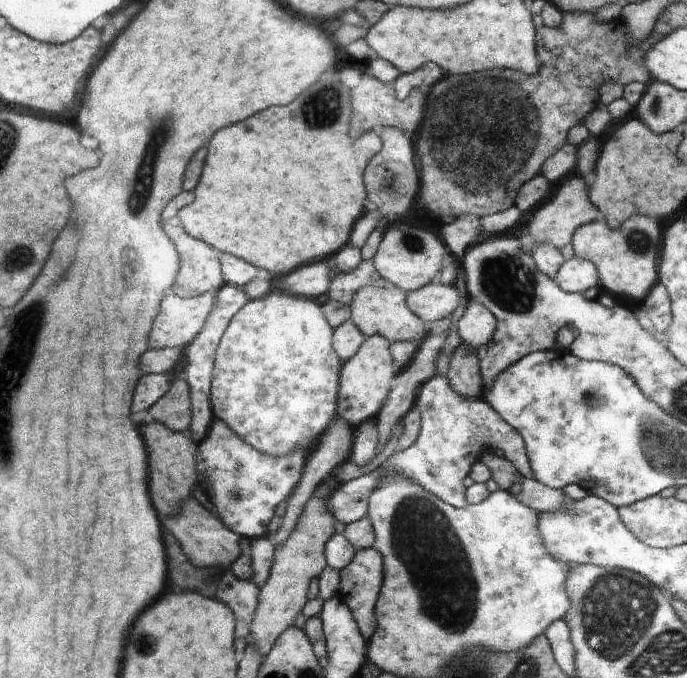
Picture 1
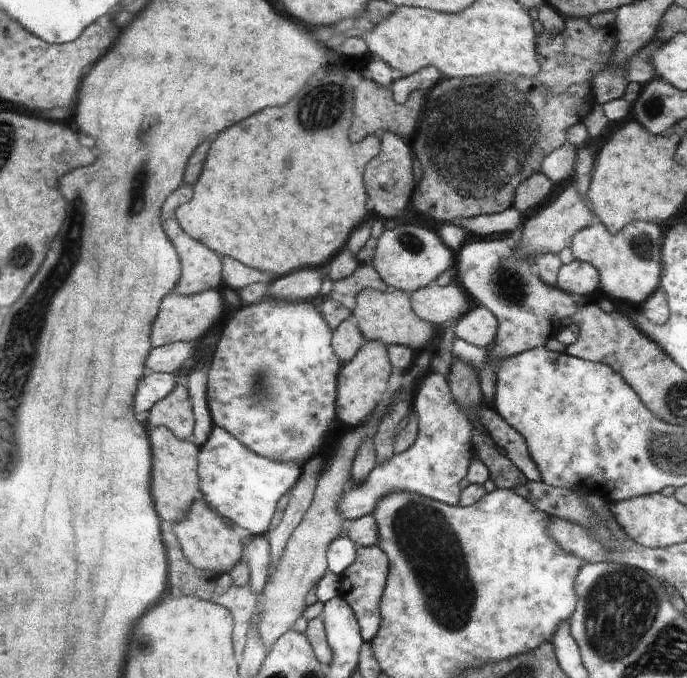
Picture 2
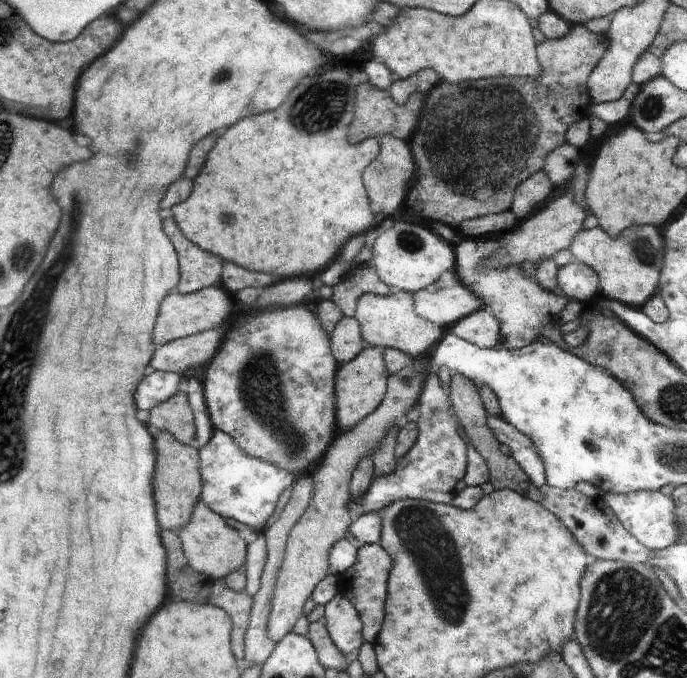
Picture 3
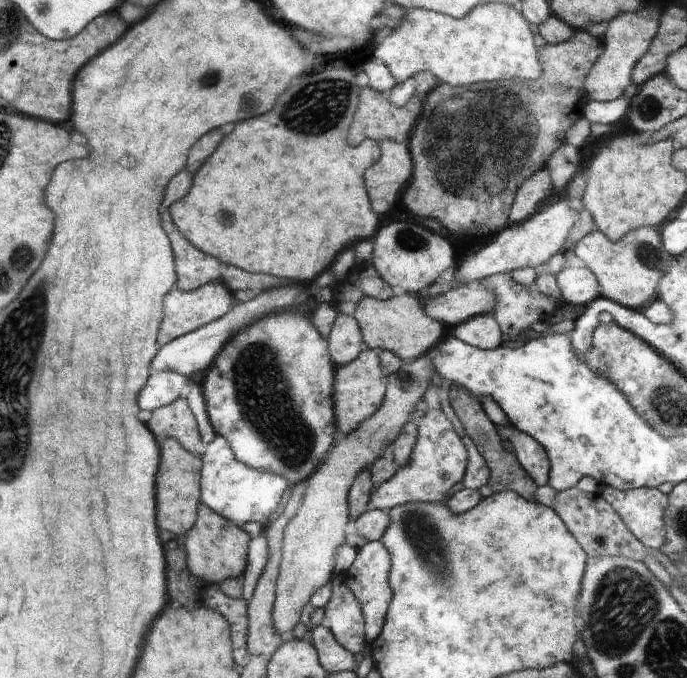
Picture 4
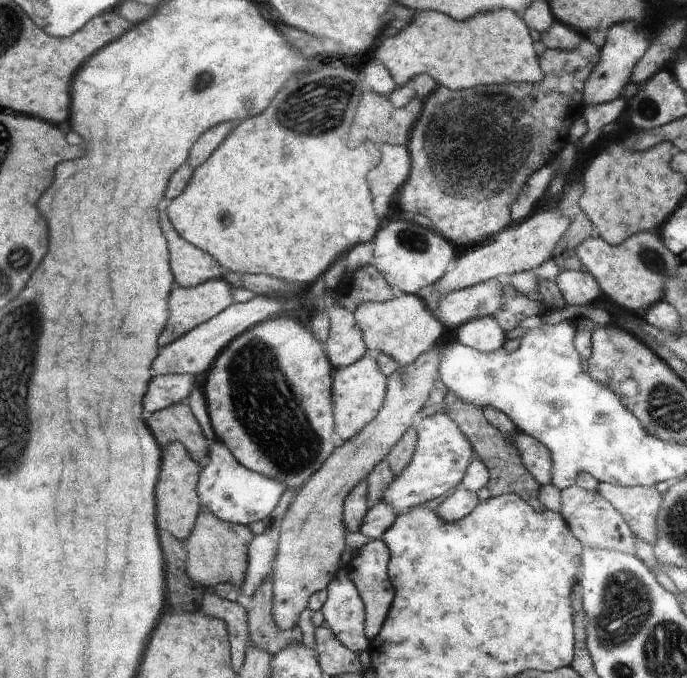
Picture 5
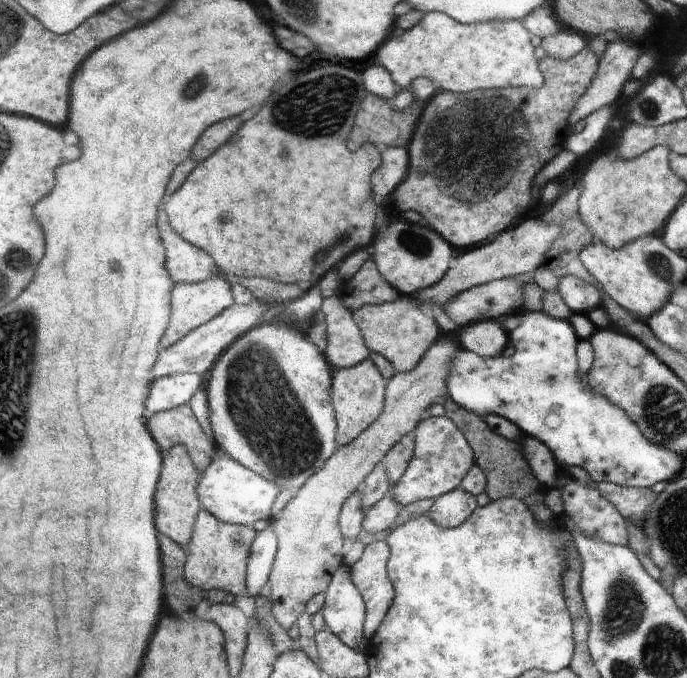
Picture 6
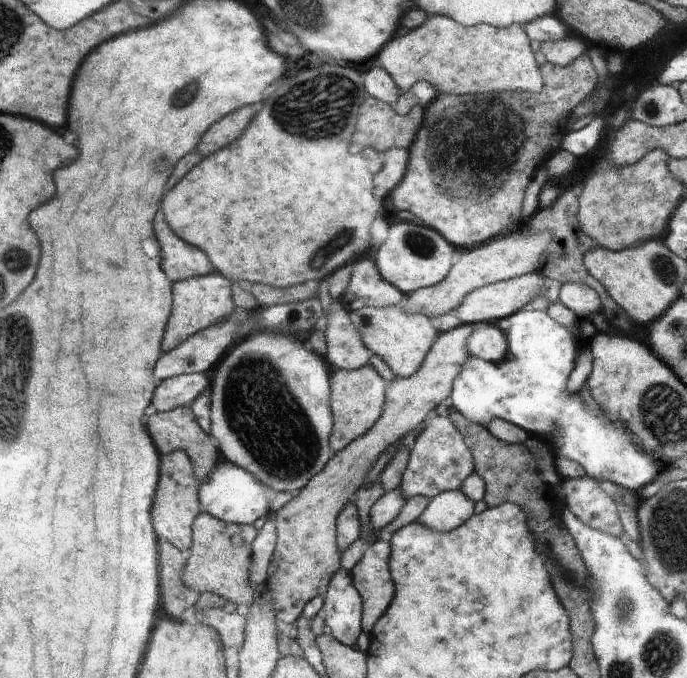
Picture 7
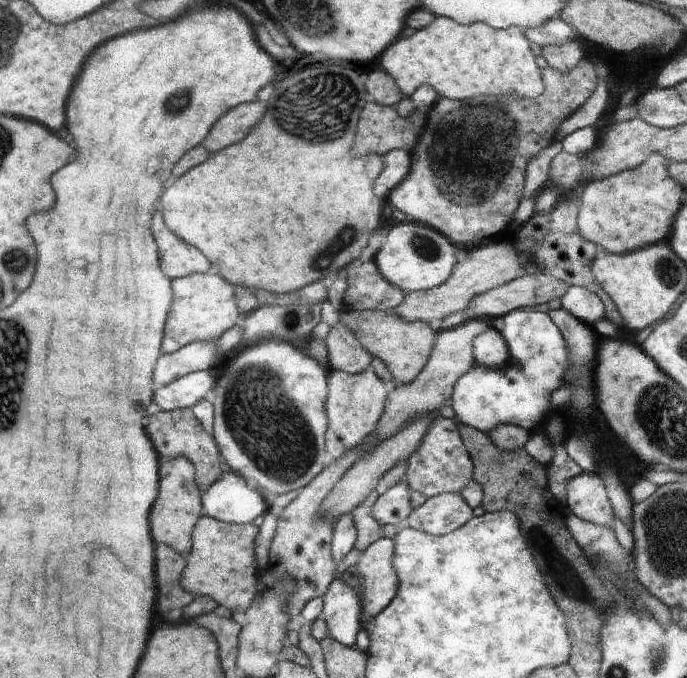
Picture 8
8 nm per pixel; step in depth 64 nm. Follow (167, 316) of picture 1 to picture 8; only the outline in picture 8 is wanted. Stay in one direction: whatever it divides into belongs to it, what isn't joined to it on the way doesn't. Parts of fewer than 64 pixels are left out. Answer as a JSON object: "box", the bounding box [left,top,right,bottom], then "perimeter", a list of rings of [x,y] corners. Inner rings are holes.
{"box":[164,274,238,354],"perimeter":[[[190,274],[176,280],[176,302],[168,320],[168,334],[164,342],[164,354],[178,352],[190,342],[210,342],[219,338],[236,324],[238,308],[234,302],[234,288],[220,276]]]}

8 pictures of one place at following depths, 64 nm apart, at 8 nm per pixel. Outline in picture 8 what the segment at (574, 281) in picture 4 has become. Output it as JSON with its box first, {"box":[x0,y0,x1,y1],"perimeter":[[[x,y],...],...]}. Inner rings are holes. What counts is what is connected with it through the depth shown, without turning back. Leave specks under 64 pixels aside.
{"box":[560,285,606,326],"perimeter":[[[569,285],[567,292],[560,296],[560,302],[570,314],[589,326],[598,322],[606,313],[604,300],[595,291],[578,285]]]}

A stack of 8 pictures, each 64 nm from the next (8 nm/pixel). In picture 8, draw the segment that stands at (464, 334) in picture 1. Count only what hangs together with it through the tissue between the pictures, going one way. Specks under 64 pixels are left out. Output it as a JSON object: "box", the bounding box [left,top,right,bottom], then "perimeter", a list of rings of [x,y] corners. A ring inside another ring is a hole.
{"box":[472,326,510,369],"perimeter":[[[493,326],[476,336],[472,350],[477,362],[486,368],[500,369],[510,361],[508,346],[501,332]]]}

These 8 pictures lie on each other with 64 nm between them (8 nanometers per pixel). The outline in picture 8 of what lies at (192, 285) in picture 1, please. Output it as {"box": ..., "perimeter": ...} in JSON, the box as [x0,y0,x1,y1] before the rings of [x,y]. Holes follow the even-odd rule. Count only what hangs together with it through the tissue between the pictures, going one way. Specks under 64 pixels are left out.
{"box":[154,214,208,278],"perimeter":[[[156,214],[154,234],[160,242],[160,256],[164,262],[164,270],[168,270],[170,278],[188,276],[192,272],[208,272],[208,258],[196,250],[194,246],[182,242],[166,224],[164,214]]]}

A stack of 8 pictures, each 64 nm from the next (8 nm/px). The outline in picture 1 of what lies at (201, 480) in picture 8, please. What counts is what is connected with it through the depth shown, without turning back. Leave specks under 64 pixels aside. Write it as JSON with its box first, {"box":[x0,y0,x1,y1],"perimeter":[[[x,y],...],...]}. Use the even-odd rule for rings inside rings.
{"box":[150,379,194,433],"perimeter":[[[174,379],[170,392],[150,412],[158,422],[164,422],[172,430],[187,433],[194,420],[190,392],[186,381]]]}

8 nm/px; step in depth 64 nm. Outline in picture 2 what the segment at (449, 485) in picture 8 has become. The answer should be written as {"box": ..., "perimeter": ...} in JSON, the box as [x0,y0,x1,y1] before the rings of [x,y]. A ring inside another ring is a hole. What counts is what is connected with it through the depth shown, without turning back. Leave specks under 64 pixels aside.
{"box":[339,370,474,521],"perimeter":[[[430,370],[420,381],[413,398],[412,410],[418,416],[419,431],[414,444],[382,466],[375,465],[362,480],[362,484],[352,484],[352,490],[342,494],[339,511],[342,518],[349,521],[372,515],[378,500],[390,492],[412,492],[451,506],[460,504],[460,480],[466,476],[474,456],[472,432],[474,424],[458,408],[448,386],[447,378]]]}

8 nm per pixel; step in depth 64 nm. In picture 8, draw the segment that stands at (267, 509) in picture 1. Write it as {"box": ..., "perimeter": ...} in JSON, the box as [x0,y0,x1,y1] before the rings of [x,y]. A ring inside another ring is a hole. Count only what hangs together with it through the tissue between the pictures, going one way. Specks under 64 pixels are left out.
{"box":[202,472,264,524],"perimeter":[[[224,472],[202,492],[208,516],[228,524],[249,524],[264,512],[264,498],[240,474]]]}

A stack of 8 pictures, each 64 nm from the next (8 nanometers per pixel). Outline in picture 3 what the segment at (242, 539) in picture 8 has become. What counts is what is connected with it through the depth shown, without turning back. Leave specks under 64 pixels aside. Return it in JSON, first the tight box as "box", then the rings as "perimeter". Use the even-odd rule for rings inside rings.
{"box":[178,502,246,580],"perimeter":[[[202,502],[196,503],[195,513],[191,516],[191,521],[181,528],[178,532],[182,544],[184,544],[184,554],[188,564],[200,572],[200,574],[208,574],[212,578],[220,580],[228,576],[230,572],[238,570],[244,564],[246,556],[246,542],[242,540],[242,536],[224,522],[224,518],[220,518],[216,512],[212,512],[206,504]]]}

